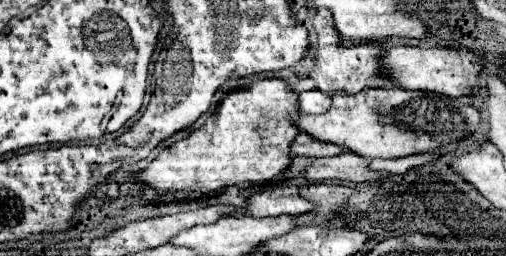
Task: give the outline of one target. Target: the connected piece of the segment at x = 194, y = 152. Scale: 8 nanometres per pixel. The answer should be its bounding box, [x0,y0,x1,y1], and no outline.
[136,80,298,192]

